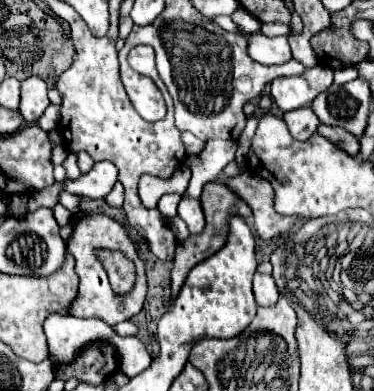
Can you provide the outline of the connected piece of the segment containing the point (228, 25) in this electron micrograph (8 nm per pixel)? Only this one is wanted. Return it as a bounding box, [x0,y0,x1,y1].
[214,17,252,37]

